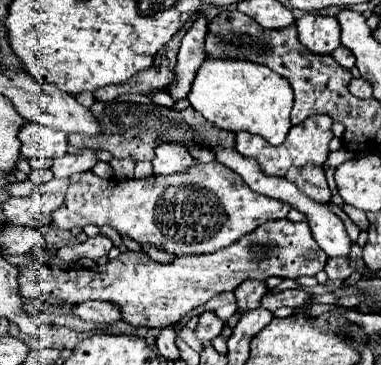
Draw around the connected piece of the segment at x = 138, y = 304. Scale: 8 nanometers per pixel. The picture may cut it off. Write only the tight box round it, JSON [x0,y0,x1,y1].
[19,218,327,328]

